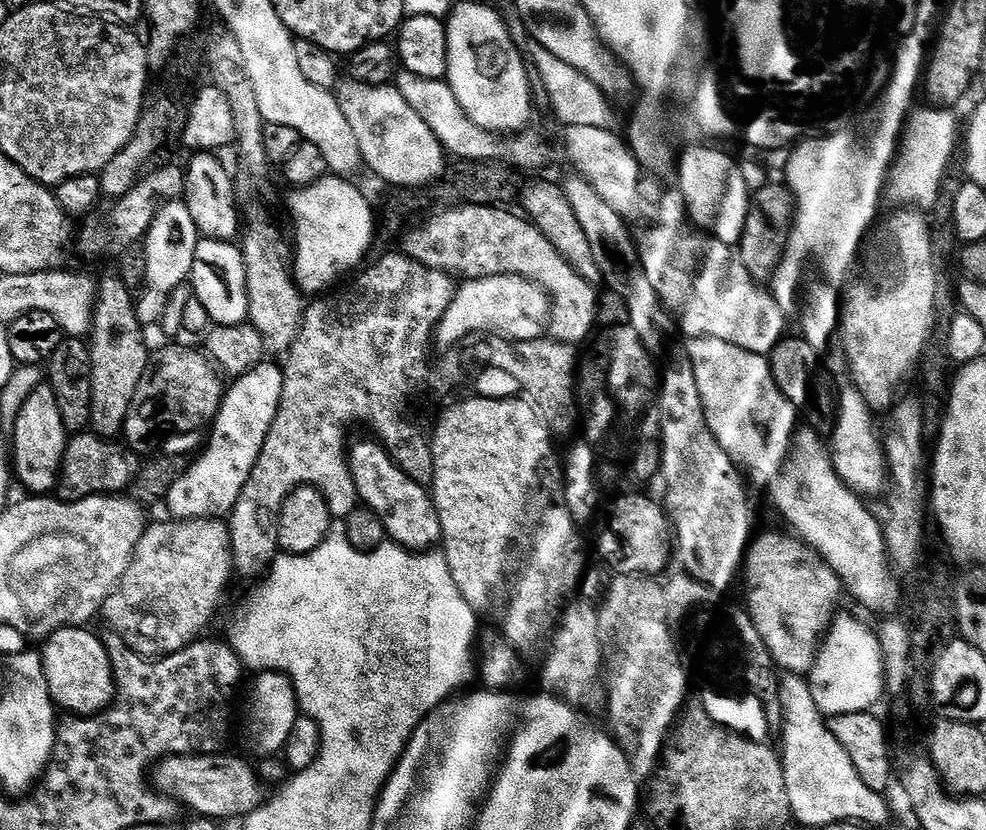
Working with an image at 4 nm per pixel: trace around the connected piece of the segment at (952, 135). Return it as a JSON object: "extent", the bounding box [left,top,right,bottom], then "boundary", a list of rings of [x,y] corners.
{"extent":[888,106,958,208],"boundary":[[[935,106],[925,107],[916,111],[908,122],[904,164],[895,168],[888,196],[894,202],[930,208],[938,202],[941,182],[954,152],[958,126],[953,111]]]}

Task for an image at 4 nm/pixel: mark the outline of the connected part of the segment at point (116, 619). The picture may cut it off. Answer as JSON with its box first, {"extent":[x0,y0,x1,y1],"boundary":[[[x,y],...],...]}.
{"extent":[102,518,234,706],"boundary":[[[218,518],[170,522],[149,523],[145,527],[118,585],[117,602],[105,601],[102,609],[124,638],[112,634],[102,640],[115,674],[115,700],[124,698],[124,706],[130,706],[130,701],[136,698],[138,657],[167,657],[197,641],[200,631],[213,618],[234,574],[227,523]]]}

